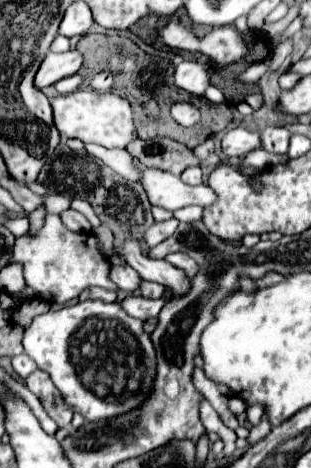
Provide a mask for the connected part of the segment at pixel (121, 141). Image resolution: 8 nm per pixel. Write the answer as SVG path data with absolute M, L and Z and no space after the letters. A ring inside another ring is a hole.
M76 90L66 96L52 100L54 126L62 138L78 138L82 142L94 142L104 148L126 148L128 142L136 138L136 128L132 120L132 108L128 100L112 92L92 92Z

